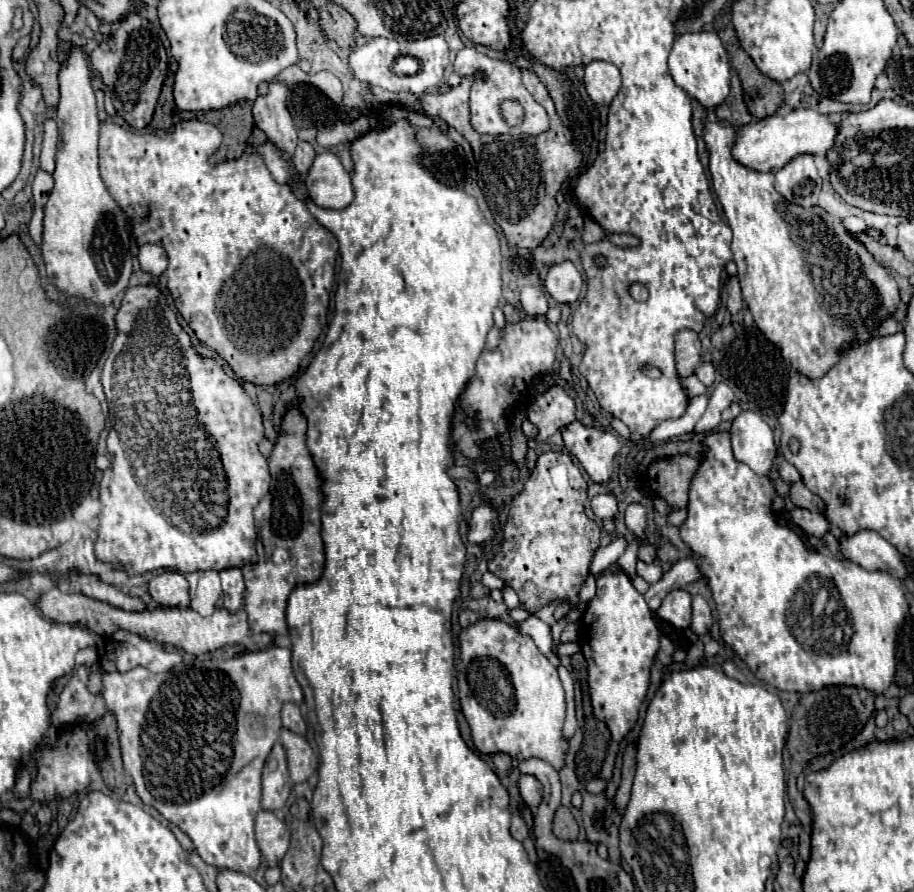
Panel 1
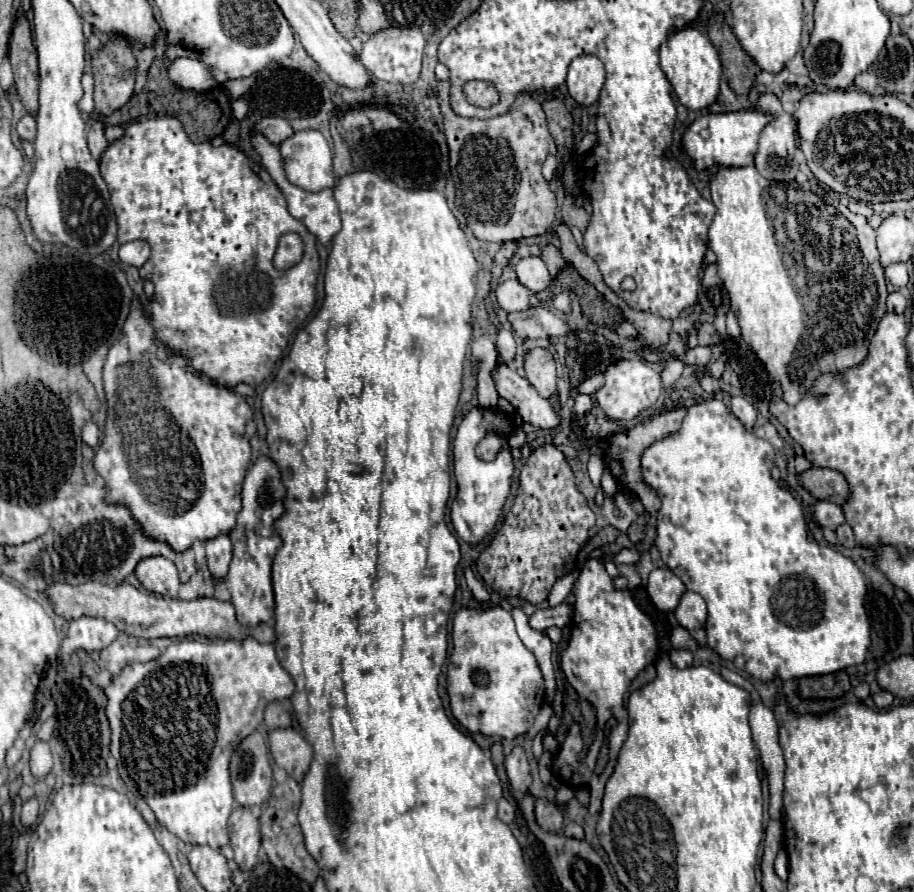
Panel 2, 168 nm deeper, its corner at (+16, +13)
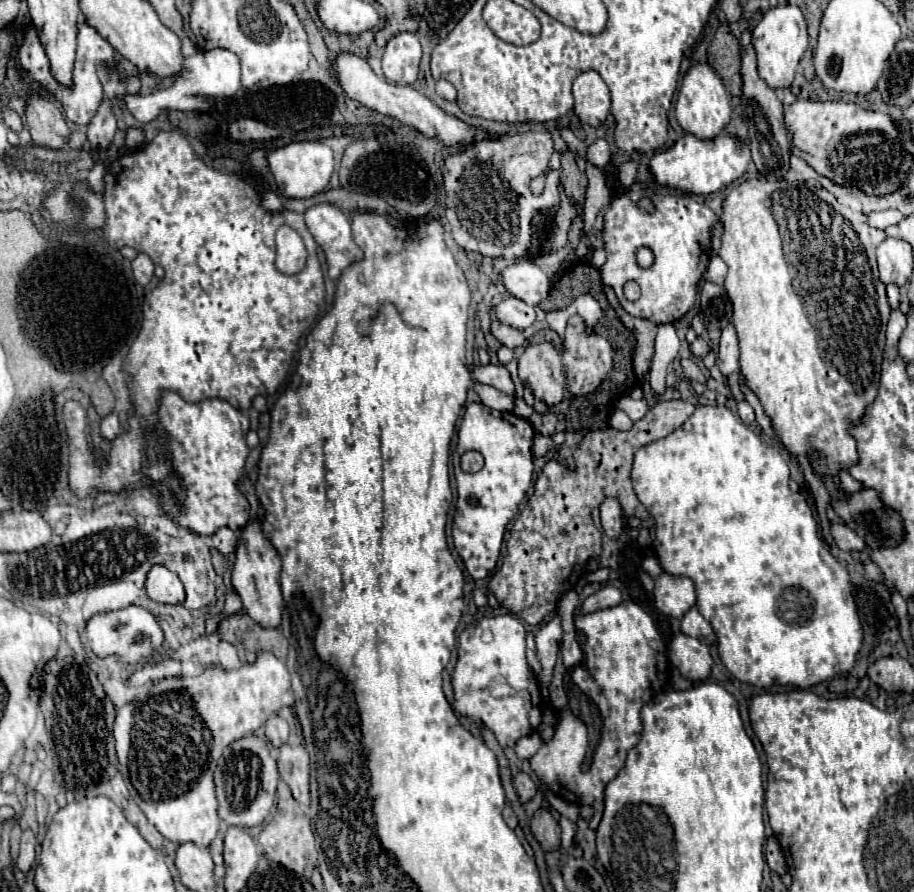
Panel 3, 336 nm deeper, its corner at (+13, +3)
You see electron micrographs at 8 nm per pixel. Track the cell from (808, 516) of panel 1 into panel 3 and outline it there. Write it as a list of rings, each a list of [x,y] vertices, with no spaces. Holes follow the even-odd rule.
[[[831,522],[831,536],[835,540],[835,544],[849,552],[849,550],[863,550],[865,542],[855,534],[855,530],[851,530],[847,524],[843,522]]]

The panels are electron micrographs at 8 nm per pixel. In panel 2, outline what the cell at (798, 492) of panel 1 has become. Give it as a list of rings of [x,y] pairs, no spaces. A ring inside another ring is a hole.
[[[810,468],[800,474],[800,482],[818,500],[844,504],[850,498],[846,478],[830,468]]]

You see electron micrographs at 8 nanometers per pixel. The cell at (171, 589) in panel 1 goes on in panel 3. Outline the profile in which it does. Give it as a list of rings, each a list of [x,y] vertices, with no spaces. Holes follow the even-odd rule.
[[[153,566],[149,570],[145,590],[147,590],[147,596],[155,602],[183,604],[185,600],[185,590],[179,576],[167,570],[165,566]]]

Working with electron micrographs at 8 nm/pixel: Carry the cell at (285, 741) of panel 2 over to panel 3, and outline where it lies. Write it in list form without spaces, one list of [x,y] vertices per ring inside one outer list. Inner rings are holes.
[[[283,744],[279,748],[277,760],[281,780],[291,788],[293,798],[309,806],[309,754],[305,746],[289,746]]]

